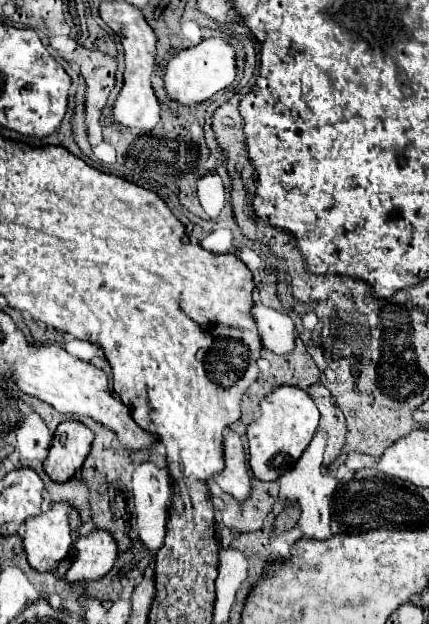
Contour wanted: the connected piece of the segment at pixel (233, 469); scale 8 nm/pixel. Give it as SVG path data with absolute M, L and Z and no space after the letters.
M224 431L224 461L226 467L222 473L214 475L214 481L222 491L230 493L236 499L246 499L250 495L250 473L246 465L246 455L242 439L234 431Z

